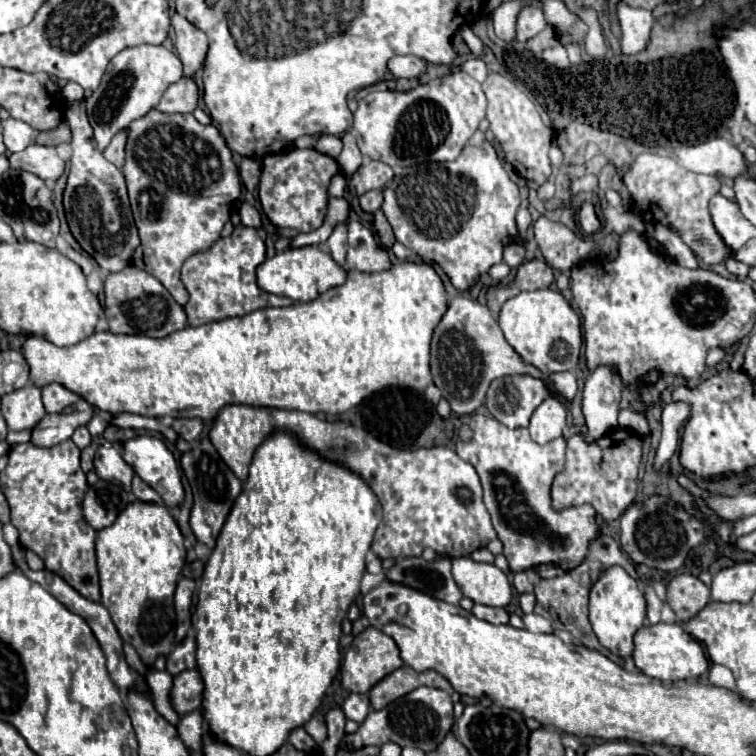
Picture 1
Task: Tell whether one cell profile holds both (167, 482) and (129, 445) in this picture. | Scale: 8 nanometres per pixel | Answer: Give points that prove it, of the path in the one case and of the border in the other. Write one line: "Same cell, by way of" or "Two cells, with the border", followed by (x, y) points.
Same cell, by way of (172, 476), (164, 458)

